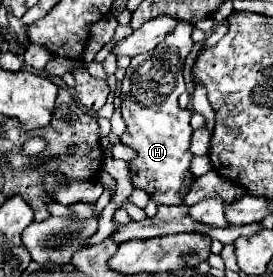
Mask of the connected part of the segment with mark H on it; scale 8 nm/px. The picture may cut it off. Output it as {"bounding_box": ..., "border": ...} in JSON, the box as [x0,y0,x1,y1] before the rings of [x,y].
{"bounding_box":[121,22,193,204],"border":[[[179,22],[175,30],[169,32],[161,44],[157,44],[157,48],[131,58],[121,82],[121,112],[127,124],[121,142],[137,152],[137,160],[129,166],[131,180],[133,186],[143,188],[157,204],[183,204],[185,196],[181,194],[181,188],[185,176],[191,174],[191,110],[181,110],[177,104],[179,94],[185,92],[183,62],[193,48],[191,32],[191,22]]]}

